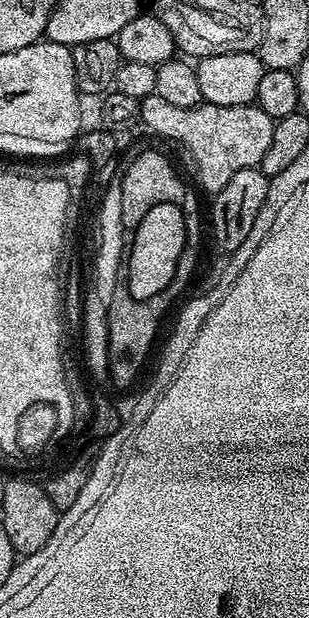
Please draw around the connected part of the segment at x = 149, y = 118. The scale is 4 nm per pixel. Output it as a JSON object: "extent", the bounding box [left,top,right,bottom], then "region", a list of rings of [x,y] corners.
{"extent":[138,94,275,197],"region":[[[152,94],[144,97],[138,104],[138,118],[141,126],[146,126],[154,135],[162,139],[171,139],[174,143],[183,143],[190,150],[194,163],[198,166],[198,179],[210,197],[218,195],[228,181],[240,169],[258,167],[268,145],[272,145],[272,129],[275,120],[256,105],[212,105],[201,102],[192,109],[179,109],[164,101],[164,97]]]}

